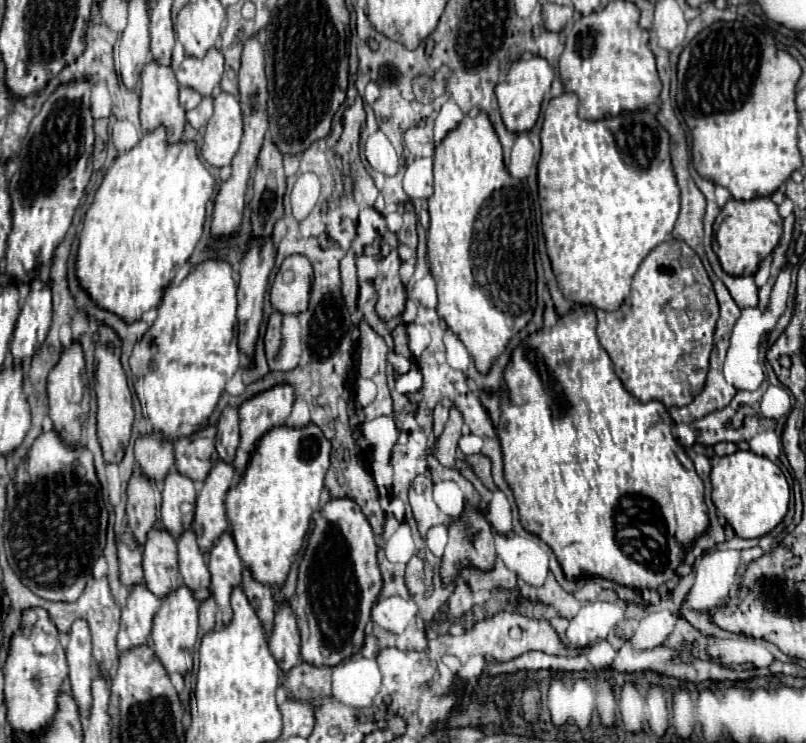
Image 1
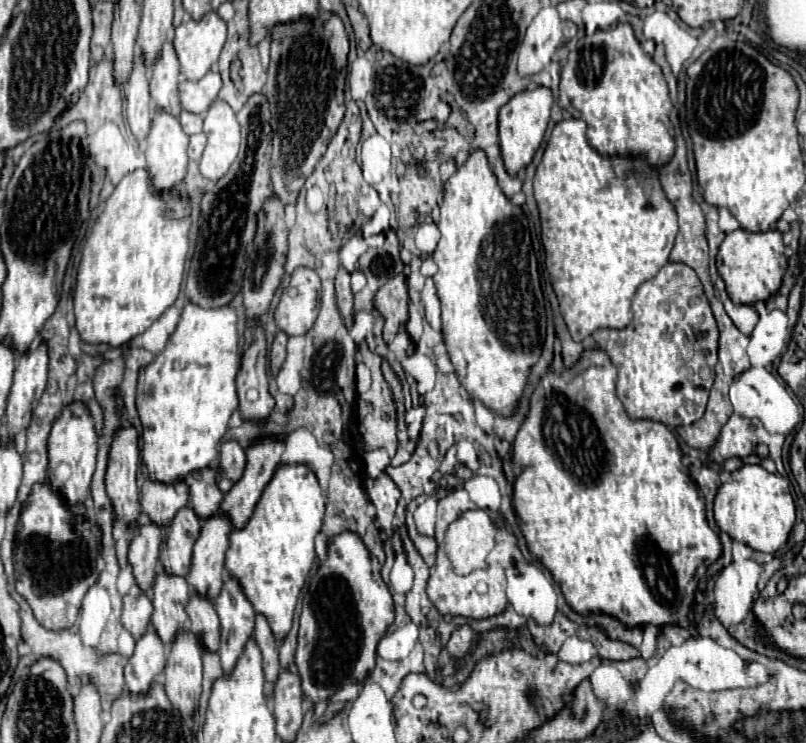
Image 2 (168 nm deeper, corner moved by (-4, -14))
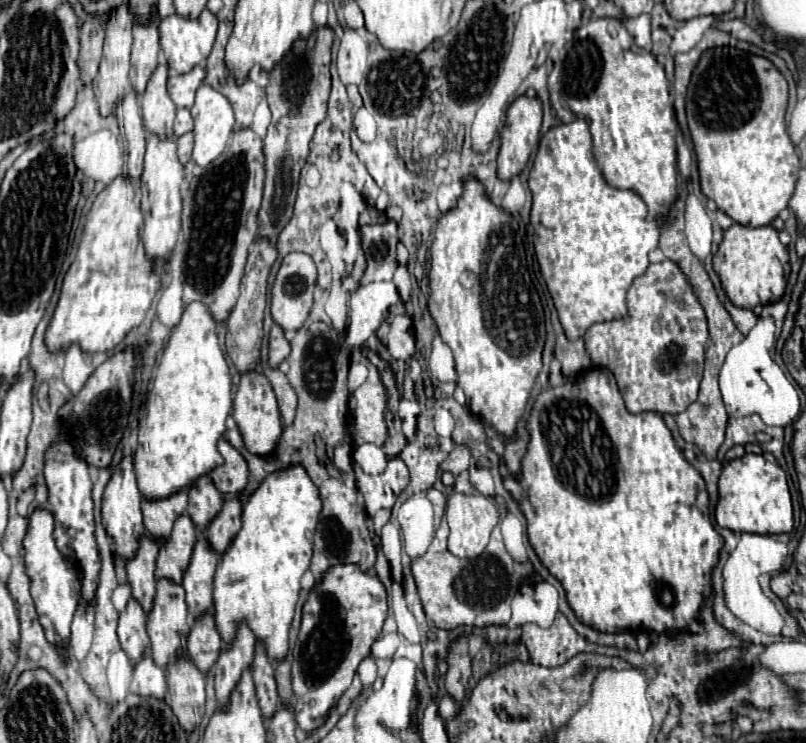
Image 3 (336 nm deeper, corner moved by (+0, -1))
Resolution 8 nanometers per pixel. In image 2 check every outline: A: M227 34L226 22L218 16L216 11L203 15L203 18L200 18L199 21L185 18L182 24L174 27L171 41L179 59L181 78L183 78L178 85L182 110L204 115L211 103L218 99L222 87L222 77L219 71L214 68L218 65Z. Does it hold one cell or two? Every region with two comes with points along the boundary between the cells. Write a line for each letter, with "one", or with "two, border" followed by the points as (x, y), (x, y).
A: two, border (214, 69), (207, 71), (195, 81), (183, 79)

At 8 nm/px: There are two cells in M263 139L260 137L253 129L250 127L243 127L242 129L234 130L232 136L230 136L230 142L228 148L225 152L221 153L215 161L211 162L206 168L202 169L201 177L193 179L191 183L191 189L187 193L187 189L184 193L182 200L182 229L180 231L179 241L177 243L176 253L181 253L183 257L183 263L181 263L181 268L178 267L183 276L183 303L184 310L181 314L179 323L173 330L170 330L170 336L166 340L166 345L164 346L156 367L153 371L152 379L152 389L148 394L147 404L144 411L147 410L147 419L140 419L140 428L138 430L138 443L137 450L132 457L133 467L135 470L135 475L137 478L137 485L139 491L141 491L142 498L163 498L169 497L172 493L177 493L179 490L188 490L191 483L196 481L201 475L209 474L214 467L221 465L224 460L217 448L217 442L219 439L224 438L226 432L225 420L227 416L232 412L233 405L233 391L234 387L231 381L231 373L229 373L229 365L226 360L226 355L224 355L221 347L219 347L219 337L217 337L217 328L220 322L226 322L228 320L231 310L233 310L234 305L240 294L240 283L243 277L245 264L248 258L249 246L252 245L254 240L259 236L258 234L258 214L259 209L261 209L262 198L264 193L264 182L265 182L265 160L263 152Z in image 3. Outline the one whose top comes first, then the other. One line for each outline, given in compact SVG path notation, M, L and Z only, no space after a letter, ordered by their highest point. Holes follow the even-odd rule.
M250 127L234 130L225 152L202 169L201 177L193 179L191 189L182 200L182 229L176 253L181 253L183 263L178 267L183 276L183 303L201 301L209 306L213 318L220 324L228 320L240 294L240 283L248 258L249 246L259 236L258 214L261 209L265 182L265 160L263 139Z
M193 301L184 306L179 323L166 340L156 367L153 371L152 389L148 394L147 419L140 419L137 450L132 457L137 485L142 498L169 497L179 490L188 490L191 483L201 475L209 474L224 460L217 448L219 439L226 432L225 420L232 412L234 387L229 373L229 365L217 337L218 323L213 318L209 306L201 301Z

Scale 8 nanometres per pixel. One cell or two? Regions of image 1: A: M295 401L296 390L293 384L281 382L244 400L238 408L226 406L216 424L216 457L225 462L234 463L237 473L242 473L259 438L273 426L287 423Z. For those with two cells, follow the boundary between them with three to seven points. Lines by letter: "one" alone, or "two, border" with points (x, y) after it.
A: two, border (238, 408), (239, 442), (233, 458), (234, 462)

